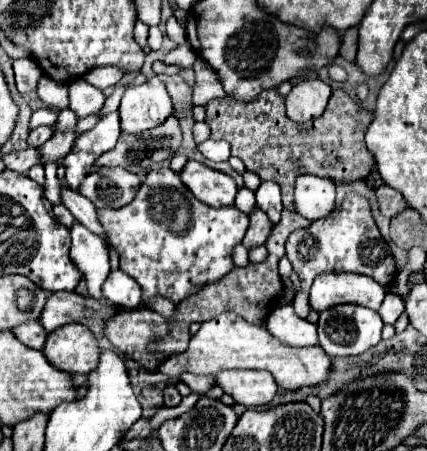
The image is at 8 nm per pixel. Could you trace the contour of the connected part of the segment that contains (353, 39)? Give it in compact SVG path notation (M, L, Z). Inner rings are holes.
M348 28L342 34L340 56L344 56L346 60L354 60L356 58L356 50L358 50L358 28Z

